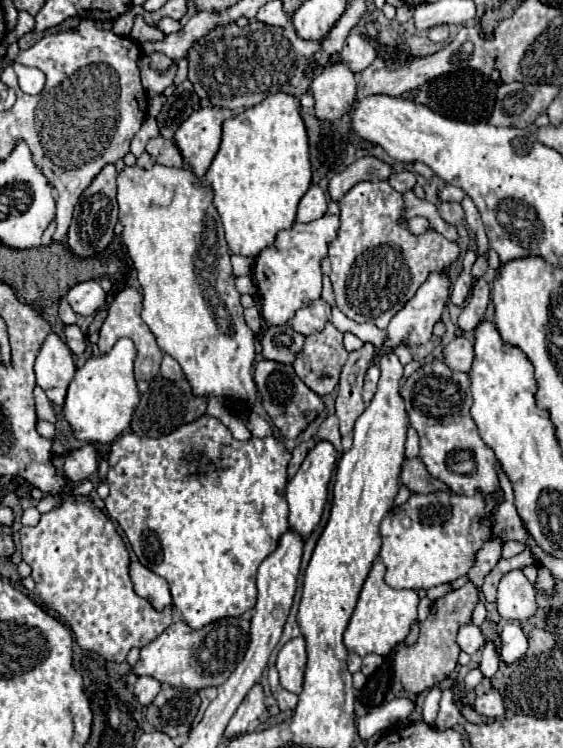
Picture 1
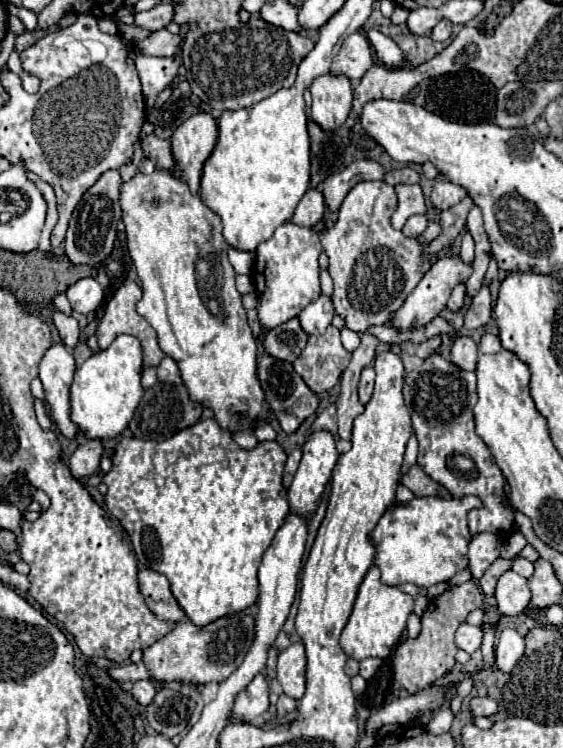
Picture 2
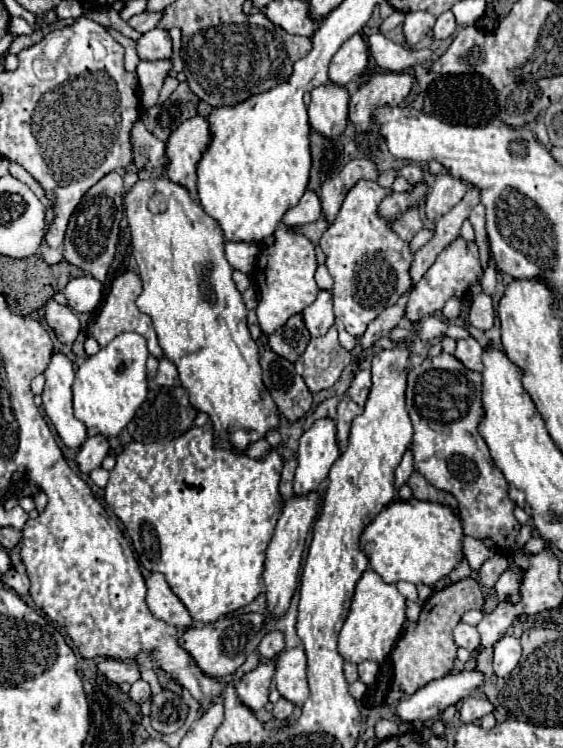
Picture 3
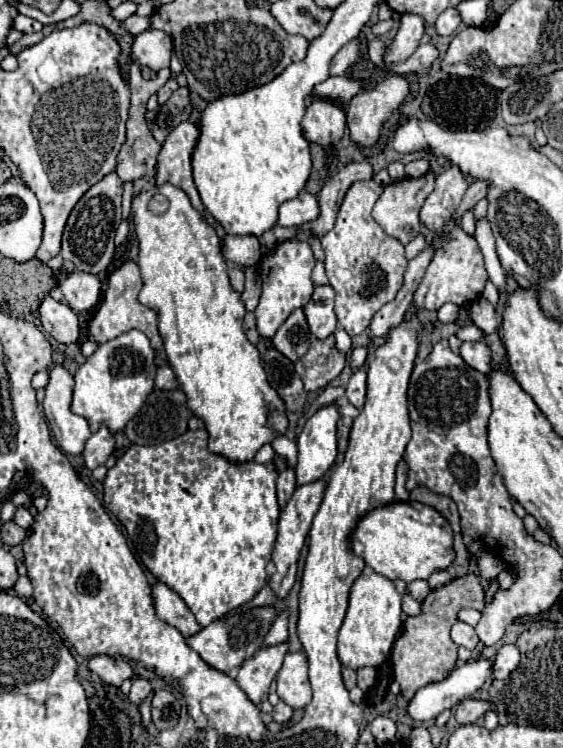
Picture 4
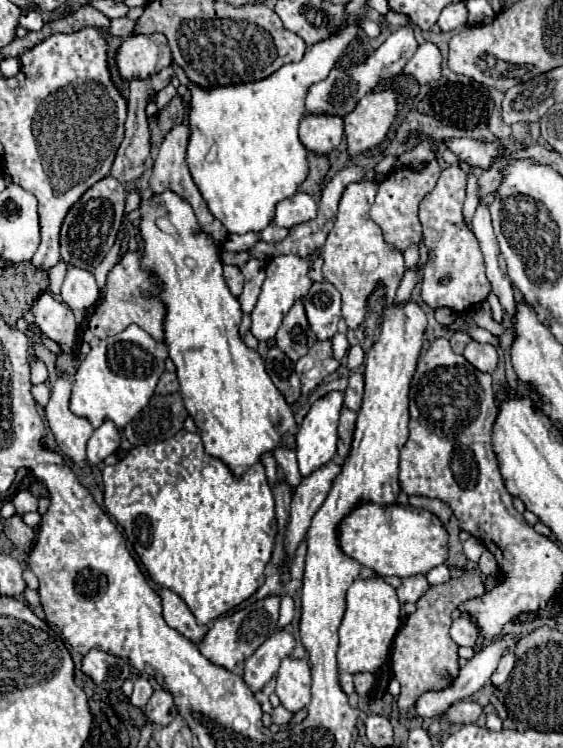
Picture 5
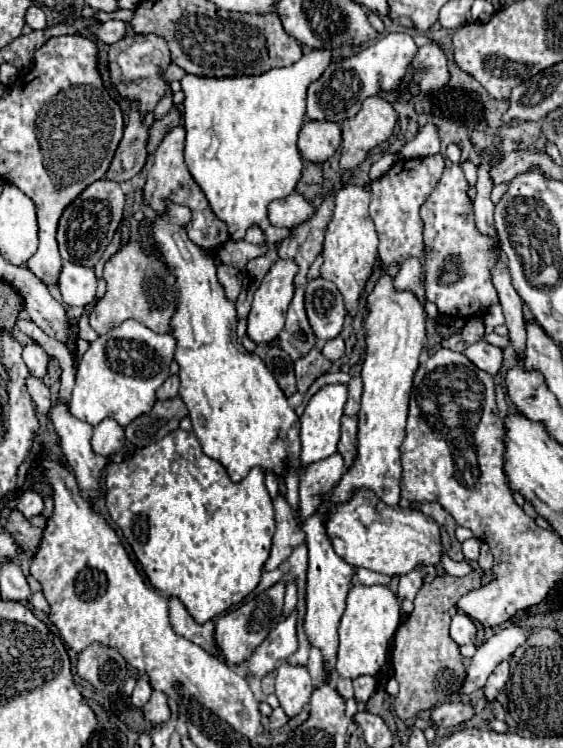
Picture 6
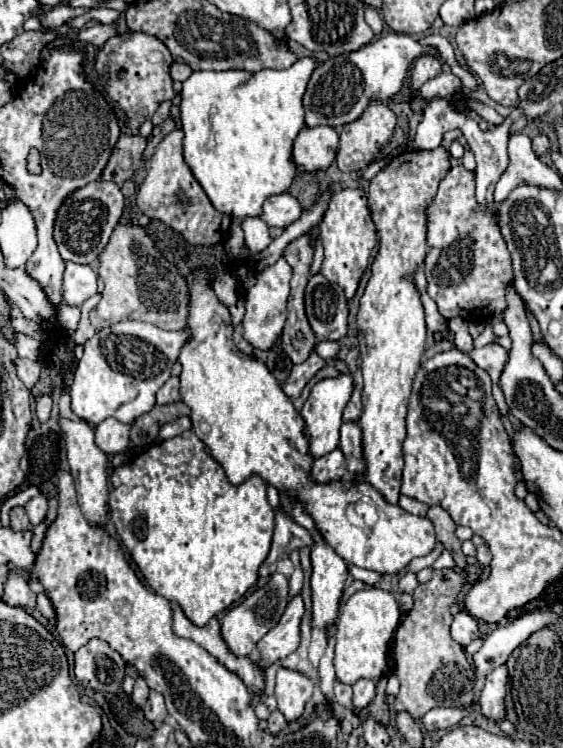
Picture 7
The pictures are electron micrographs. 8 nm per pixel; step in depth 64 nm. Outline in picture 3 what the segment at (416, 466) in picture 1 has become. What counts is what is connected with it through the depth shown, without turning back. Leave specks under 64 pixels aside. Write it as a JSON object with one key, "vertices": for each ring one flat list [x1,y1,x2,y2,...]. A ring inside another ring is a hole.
{"vertices":[[412,472,410,480,408,480,408,486,412,488,412,496,414,496,416,500,446,504,446,506,450,506,450,508,458,514,458,502,456,502,456,498,454,498,452,494,448,494,448,492,442,492,442,490,430,486,418,472]]}

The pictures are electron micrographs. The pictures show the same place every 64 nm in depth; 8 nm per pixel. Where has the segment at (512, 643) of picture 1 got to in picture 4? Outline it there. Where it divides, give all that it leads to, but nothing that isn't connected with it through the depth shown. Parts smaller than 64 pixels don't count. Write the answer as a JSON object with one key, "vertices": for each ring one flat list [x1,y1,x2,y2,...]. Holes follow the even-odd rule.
{"vertices":[[506,644,498,650,496,658,494,658,494,678,496,680,504,680,510,676,510,672,518,666,520,662,520,654,518,654,518,648,514,644]]}

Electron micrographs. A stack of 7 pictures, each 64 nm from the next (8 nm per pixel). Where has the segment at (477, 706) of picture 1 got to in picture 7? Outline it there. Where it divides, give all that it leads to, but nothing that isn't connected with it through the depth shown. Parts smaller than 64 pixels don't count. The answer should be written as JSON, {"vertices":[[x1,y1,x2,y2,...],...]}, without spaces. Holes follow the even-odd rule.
{"vertices":[[432,708,430,712,424,714,424,718,420,722,428,732,432,732,432,730,456,726,466,714,468,714,468,710,464,710,464,708]]}

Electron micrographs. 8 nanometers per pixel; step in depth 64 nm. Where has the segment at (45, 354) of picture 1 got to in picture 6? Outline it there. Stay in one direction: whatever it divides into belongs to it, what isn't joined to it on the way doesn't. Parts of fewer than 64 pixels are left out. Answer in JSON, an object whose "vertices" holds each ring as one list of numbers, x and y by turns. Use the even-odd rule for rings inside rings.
{"vertices":[[60,402,54,404,54,408,50,410,50,418,54,422,54,428,60,436,60,444,62,444,62,452,68,460,68,466,70,470,74,472,76,476,76,482,78,482,78,490,80,490,80,496,84,500,88,500,90,504,94,504,100,496,100,478,102,478,102,470,106,468,108,460,104,456,96,456,96,452,92,450,90,446,90,438,92,438,92,426,88,422,82,422,78,418,74,418,68,408]]}

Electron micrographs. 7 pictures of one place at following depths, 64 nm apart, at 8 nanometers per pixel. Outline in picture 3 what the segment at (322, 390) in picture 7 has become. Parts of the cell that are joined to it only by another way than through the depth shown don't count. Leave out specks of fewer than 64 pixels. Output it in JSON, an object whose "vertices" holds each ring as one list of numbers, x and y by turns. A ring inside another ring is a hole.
{"vertices":[[320,418,314,420,314,424,300,436,300,446,298,446,298,468,294,476,294,492,296,494,306,494,312,490,318,490,320,482,326,480,330,466,336,462,340,456,340,450,336,446,336,424,332,418]]}

